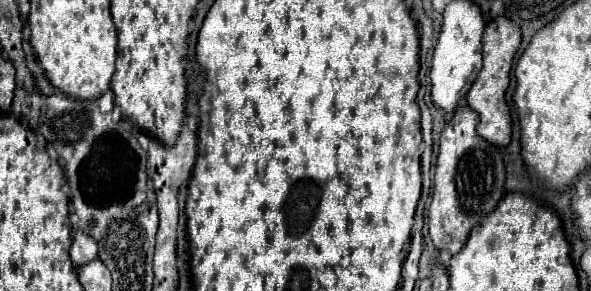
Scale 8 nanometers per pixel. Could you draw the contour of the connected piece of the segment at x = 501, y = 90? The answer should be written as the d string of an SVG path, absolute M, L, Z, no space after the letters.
M506 17L492 19L482 35L482 57L484 67L476 81L472 83L472 89L466 95L466 103L472 111L478 113L480 121L476 125L476 131L486 139L488 143L494 143L498 147L506 147L510 143L512 135L512 123L510 123L510 109L506 105L506 89L510 85L510 67L514 61L514 55L520 47L520 29Z

